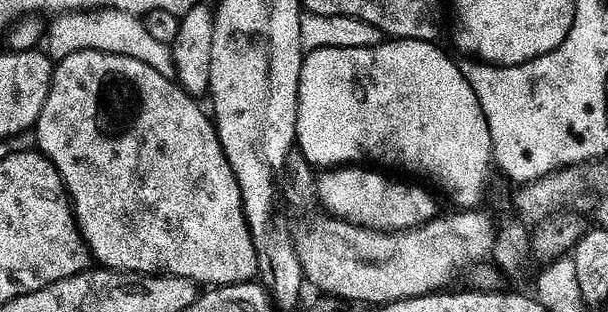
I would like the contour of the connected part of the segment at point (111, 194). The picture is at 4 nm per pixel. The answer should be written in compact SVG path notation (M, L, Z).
M77 50L54 64L50 91L43 103L42 111L35 124L35 147L46 155L59 173L65 194L71 200L73 217L81 232L90 256L97 259L102 268L110 271L132 271L134 275L178 275L187 277L198 285L227 285L228 283L248 283L257 275L257 254L253 248L249 227L245 224L245 214L241 211L241 194L227 161L217 128L208 114L201 112L200 102L190 97L172 79L156 72L151 65L133 57L103 53L101 50Z

